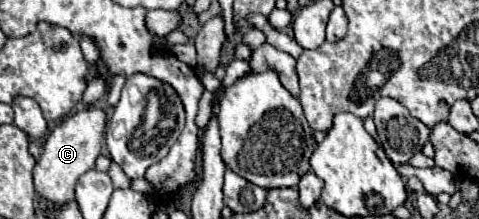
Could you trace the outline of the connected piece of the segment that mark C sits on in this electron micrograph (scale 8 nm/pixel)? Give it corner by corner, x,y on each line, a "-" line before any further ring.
87,107
83,111
77,111
73,117
61,119
45,139
43,153
37,159
33,171
37,195
53,203
69,203
75,197
77,179
95,167
95,159
101,153
105,129
107,129
107,113
99,107

